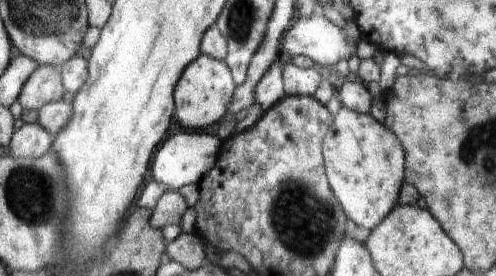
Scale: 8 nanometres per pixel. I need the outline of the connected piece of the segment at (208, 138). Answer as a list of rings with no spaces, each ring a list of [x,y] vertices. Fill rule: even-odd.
[[[180,132],[172,135],[157,149],[156,157],[152,161],[152,177],[167,191],[177,191],[190,184],[198,184],[215,167],[219,159],[222,141],[218,136],[207,135],[205,132]]]

